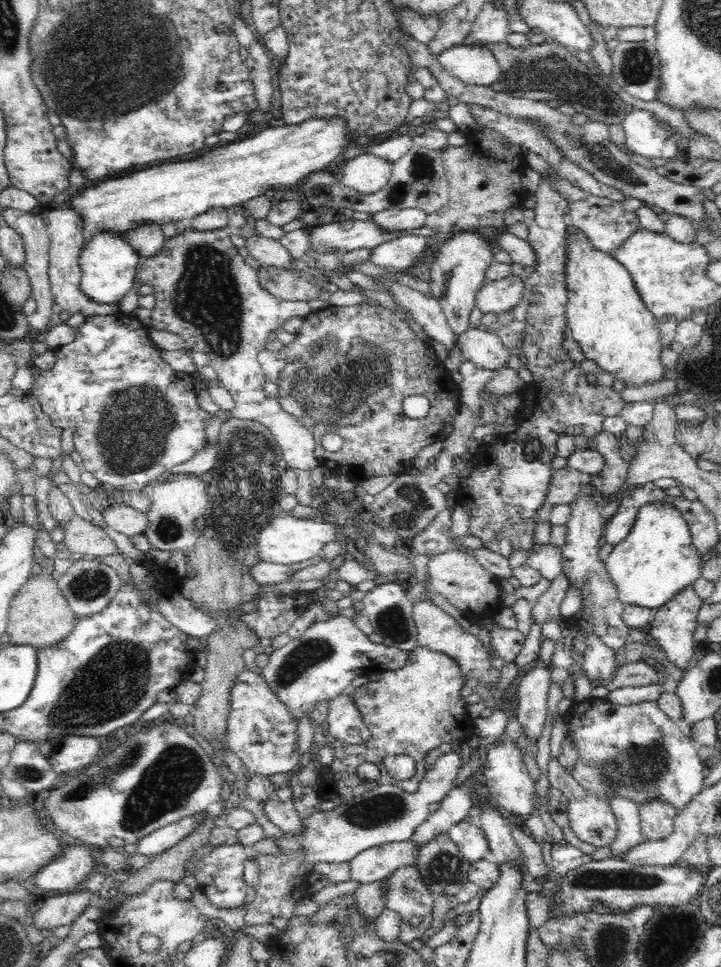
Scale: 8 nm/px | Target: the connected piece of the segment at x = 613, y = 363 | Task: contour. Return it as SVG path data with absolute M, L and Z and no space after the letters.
M581 233L566 234L566 322L584 356L627 386L658 384L664 380L658 321L644 305L630 273L611 253L593 248Z

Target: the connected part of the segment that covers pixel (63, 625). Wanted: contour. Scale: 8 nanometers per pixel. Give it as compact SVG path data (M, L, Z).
M33 573L12 599L7 624L9 644L16 646L25 644L33 646L38 651L46 646L54 646L72 633L76 620L66 597L57 585L57 579L54 579L51 573Z

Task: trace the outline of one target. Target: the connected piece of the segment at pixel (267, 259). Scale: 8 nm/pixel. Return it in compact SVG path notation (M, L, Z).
M259 235L245 238L245 246L252 258L260 262L261 266L274 266L283 269L294 269L291 264L292 256L279 240Z

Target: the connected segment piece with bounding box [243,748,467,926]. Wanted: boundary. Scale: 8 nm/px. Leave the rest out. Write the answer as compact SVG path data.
M444 748L434 767L426 770L427 774L416 792L400 793L395 784L375 786L347 803L337 804L333 810L318 810L312 816L302 818L304 832L300 832L298 836L283 834L273 838L281 849L281 854L251 853L259 864L259 884L254 900L247 905L243 917L244 926L264 926L270 924L276 916L292 918L296 904L288 904L288 896L292 896L296 888L308 878L308 874L314 872L311 866L315 862L348 862L367 848L390 842L410 841L416 828L427 820L430 804L440 802L456 786L455 780L465 764L466 751Z

